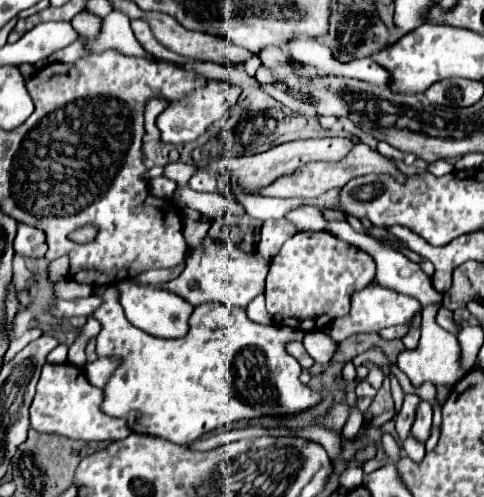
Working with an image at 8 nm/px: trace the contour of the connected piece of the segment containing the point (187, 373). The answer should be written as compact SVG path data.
M106 287L104 293L102 293L102 305L92 313L92 317L96 321L100 321L100 333L96 335L96 355L102 359L102 357L116 357L120 359L122 363L110 373L106 385L104 385L104 399L102 399L102 411L110 417L118 417L118 419L126 419L128 427L132 433L142 433L142 435L154 435L154 437L162 437L170 443L176 443L176 445L190 445L194 443L196 439L200 439L204 433L208 431L214 431L218 427L228 427L236 421L242 421L242 419L258 419L258 417L290 417L290 415L296 415L296 413L304 413L312 407L316 407L320 401L322 401L322 395L316 391L316 389L310 389L308 385L302 385L298 381L298 375L300 375L300 367L298 367L298 361L292 357L292 355L286 355L286 349L282 347L282 343L286 343L286 339L302 339L304 333L298 331L298 329L292 329L292 327L284 327L284 325L270 325L270 327L264 327L264 325L258 325L258 323L252 323L248 317L246 317L246 311L238 311L238 309L230 309L230 307L222 307L222 303L204 303L202 307L196 307L192 317L189 319L190 329L186 337L180 337L180 339L160 339L160 337L152 337L148 333L144 333L142 329L134 327L126 317L124 317L124 311L122 311L122 305L118 301L118 289L116 287Z

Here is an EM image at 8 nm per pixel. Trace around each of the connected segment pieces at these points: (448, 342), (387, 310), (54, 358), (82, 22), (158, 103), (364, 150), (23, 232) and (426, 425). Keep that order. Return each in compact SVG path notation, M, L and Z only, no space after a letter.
M432 303L422 309L422 337L420 337L418 349L414 349L414 351L406 349L398 355L398 367L400 367L400 371L404 371L410 377L412 385L420 385L424 381L432 381L434 385L440 385L440 383L454 385L466 375L466 371L462 371L462 365L460 365L462 347L460 347L458 339L434 323L438 309L440 309L440 303Z
M372 281L364 291L356 291L350 299L350 313L342 319L334 319L326 329L322 329L328 337L334 337L334 341L344 341L350 335L356 333L372 333L380 327L390 327L390 325L402 325L412 321L414 313L420 311L422 305L416 303L412 297L402 297L396 291L390 291L386 287L380 287L376 281Z
M60 343L47 356L47 362L51 364L62 364L67 361L68 346L65 343Z
M78 13L74 19L72 19L72 25L74 29L82 35L82 37L94 37L98 33L98 27L100 27L100 19L90 15L90 13Z
M152 98L147 102L145 110L145 130L147 133L160 132L156 127L157 116L168 106L164 98Z
M356 143L354 149L340 161L310 161L306 163L302 169L290 173L288 177L278 177L278 181L262 189L258 192L262 196L277 196L277 197L318 197L324 191L332 189L332 187L342 187L346 185L352 177L358 175L366 175L366 173L378 173L378 171L390 171L392 175L398 175L398 179L404 179L404 175L380 153L372 151L368 145L364 143Z
M18 225L18 233L14 239L14 253L20 257L32 257L40 259L44 257L48 245L46 245L46 235L30 225Z
M420 401L416 407L416 419L412 425L412 435L424 443L428 439L430 427L432 427L432 405L428 401Z

